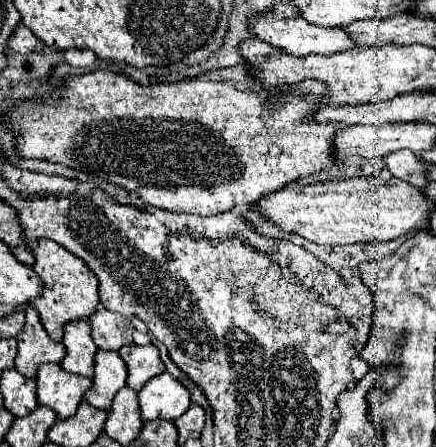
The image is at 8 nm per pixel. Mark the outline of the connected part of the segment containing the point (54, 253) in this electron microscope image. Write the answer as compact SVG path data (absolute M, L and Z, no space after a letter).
M41 240L37 244L37 248L33 248L33 254L37 260L33 270L39 274L45 288L43 288L43 294L39 298L35 298L31 306L37 308L47 334L53 340L61 342L63 340L63 328L67 322L89 318L97 310L99 280L81 258L77 258L75 254L71 254L63 246L57 246L53 240Z

